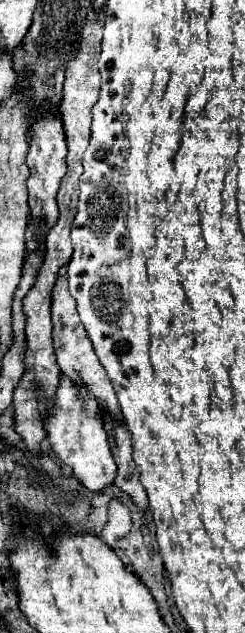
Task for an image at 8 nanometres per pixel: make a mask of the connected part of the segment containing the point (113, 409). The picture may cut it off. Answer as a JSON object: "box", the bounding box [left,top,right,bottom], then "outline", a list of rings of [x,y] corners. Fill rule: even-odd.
{"box":[52,265,120,417],"outline":[[[66,265],[60,269],[60,275],[56,279],[56,287],[52,293],[52,325],[54,325],[52,327],[54,349],[56,349],[60,371],[64,375],[68,375],[74,383],[84,383],[90,389],[90,393],[96,397],[100,407],[104,405],[110,415],[120,417],[120,405],[118,405],[114,387],[110,383],[108,375],[104,373],[102,363],[96,359],[96,351],[92,351],[92,341],[88,341],[88,333],[84,331],[84,325],[78,319],[76,301],[72,299],[70,291],[68,291],[68,269],[66,269]]]}

